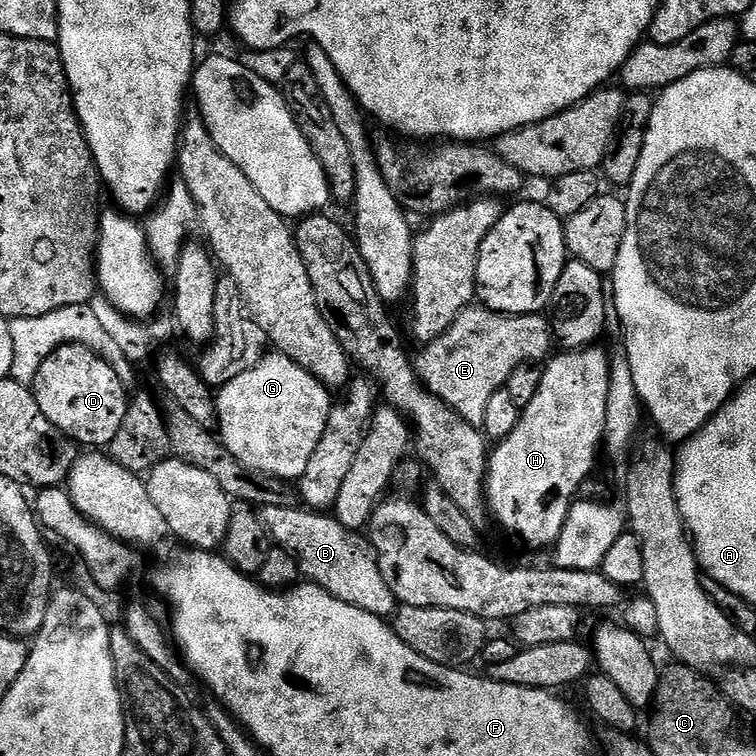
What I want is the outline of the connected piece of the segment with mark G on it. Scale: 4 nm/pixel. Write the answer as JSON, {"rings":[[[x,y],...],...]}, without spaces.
{"rings":[[[265,355],[246,374],[238,374],[215,393],[218,435],[226,450],[246,467],[280,480],[299,481],[322,430],[326,430],[326,418],[330,418],[334,403],[328,396],[329,389],[290,358]]]}

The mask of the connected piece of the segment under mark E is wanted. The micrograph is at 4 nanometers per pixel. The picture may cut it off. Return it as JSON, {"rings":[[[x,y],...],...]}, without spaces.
{"rings":[[[469,306],[465,308],[464,312],[458,317],[458,319],[456,319],[455,322],[453,322],[453,324],[451,324],[451,326],[449,326],[449,328],[447,328],[439,338],[437,338],[437,340],[431,341],[431,343],[429,343],[425,348],[428,349],[421,354],[420,360],[418,356],[418,371],[420,379],[424,381],[428,391],[434,393],[435,396],[443,402],[443,404],[450,406],[466,422],[480,426],[484,423],[487,403],[490,398],[494,397],[496,391],[503,389],[505,385],[507,385],[510,374],[514,371],[514,369],[529,362],[543,361],[545,357],[553,351],[551,348],[554,348],[554,341],[552,339],[552,329],[549,321],[545,319],[543,315],[533,314],[531,316],[503,316],[501,312],[492,312],[489,308],[483,306]]]}

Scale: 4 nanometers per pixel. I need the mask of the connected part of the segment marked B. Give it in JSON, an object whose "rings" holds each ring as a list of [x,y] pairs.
{"rings":[[[266,507],[261,520],[271,539],[296,560],[301,575],[322,586],[348,605],[358,606],[380,619],[395,615],[398,601],[385,584],[372,541],[363,533],[346,529],[333,515],[301,507]]]}

